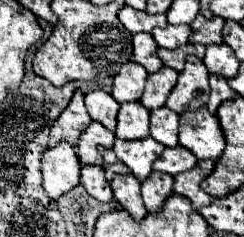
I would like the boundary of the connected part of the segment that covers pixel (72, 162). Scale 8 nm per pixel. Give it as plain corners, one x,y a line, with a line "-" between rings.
61,141
57,147
47,149
41,155
43,189
47,191
47,195
57,201
61,195
79,185
79,169
81,163
69,143

